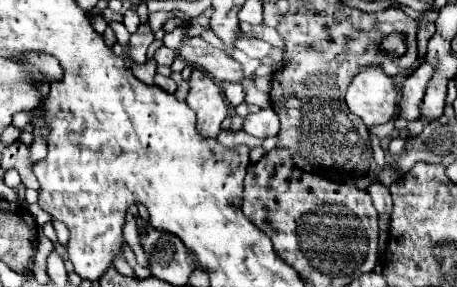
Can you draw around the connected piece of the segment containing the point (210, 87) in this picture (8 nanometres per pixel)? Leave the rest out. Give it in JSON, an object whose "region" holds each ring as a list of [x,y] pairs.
{"region":[[[193,69],[189,85],[191,85],[191,89],[189,89],[189,95],[187,95],[187,105],[197,113],[199,131],[205,137],[217,137],[219,131],[221,131],[221,123],[227,115],[227,103],[225,103],[225,97],[221,93],[221,87],[215,85],[215,81],[205,71],[199,71],[199,69]]]}

